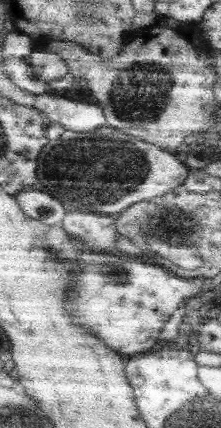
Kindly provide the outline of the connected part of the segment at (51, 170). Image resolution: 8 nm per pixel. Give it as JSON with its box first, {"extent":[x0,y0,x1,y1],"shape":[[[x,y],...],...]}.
{"extent":[31,126,193,216],"shape":[[[108,126],[93,132],[66,130],[58,141],[49,141],[38,165],[38,183],[34,183],[31,190],[62,200],[70,212],[80,210],[110,216],[120,215],[135,203],[161,198],[184,186],[193,172],[183,153],[166,151]]]}

